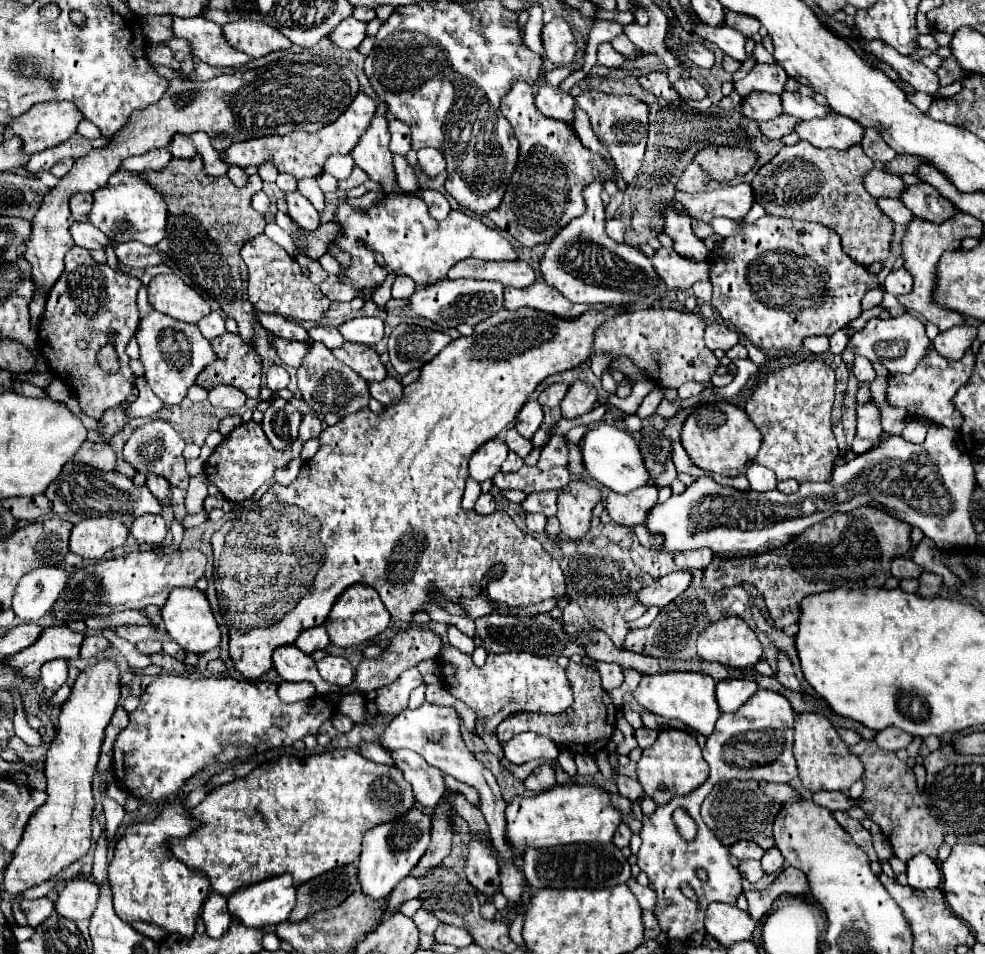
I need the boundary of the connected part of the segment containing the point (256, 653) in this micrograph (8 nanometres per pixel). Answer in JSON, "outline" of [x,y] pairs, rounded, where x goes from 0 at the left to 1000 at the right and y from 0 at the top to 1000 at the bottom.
{"outline":[[[622,320],[614,326],[596,326],[588,336],[572,336],[543,324],[505,326],[494,336],[482,341],[480,351],[462,355],[434,381],[425,397],[409,408],[405,422],[391,427],[387,433],[369,429],[330,448],[324,456],[326,469],[322,477],[306,490],[302,502],[291,510],[277,506],[263,523],[263,531],[271,531],[271,527],[293,527],[304,531],[304,536],[312,536],[312,540],[320,540],[320,544],[324,544],[324,565],[328,567],[328,590],[324,590],[324,599],[320,599],[312,624],[299,632],[299,640],[291,640],[279,657],[271,657],[271,661],[267,661],[267,657],[255,657],[251,666],[247,666],[247,661],[232,661],[232,682],[239,701],[251,712],[265,710],[277,699],[277,680],[299,674],[308,659],[328,655],[340,628],[360,611],[377,613],[387,624],[399,649],[417,651],[417,643],[438,630],[434,624],[438,613],[464,632],[468,624],[486,624],[488,607],[503,590],[539,599],[539,594],[543,594],[539,578],[543,578],[545,569],[541,561],[531,559],[513,536],[486,540],[484,536],[472,536],[468,531],[468,519],[476,498],[474,483],[486,466],[505,458],[509,450],[521,443],[535,416],[553,395],[596,378],[604,343],[632,324],[635,320]]]}

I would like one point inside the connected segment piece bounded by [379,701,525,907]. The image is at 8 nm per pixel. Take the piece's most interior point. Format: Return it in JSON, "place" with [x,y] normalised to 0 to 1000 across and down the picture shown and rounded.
{"place":[440,766]}

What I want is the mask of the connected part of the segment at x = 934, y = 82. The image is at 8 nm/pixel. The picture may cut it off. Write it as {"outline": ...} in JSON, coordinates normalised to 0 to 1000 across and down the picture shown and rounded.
{"outline":[[[894,43],[878,45],[878,51],[882,56],[886,56],[888,60],[896,62],[898,66],[903,66],[905,70],[909,70],[909,74],[915,79],[915,83],[925,87],[925,91],[929,91],[929,95],[937,95],[949,104],[957,104],[951,100],[953,97],[953,81],[949,79],[949,74],[941,72],[937,66],[933,66],[925,60],[913,58],[909,51],[896,47]]]}

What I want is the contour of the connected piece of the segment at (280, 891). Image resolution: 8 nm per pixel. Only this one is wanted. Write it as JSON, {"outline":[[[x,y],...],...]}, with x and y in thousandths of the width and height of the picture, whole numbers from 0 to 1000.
{"outline":[[[295,917],[275,919],[267,926],[239,934],[232,944],[232,955],[251,972],[275,972],[289,963],[299,951],[302,930]]]}

